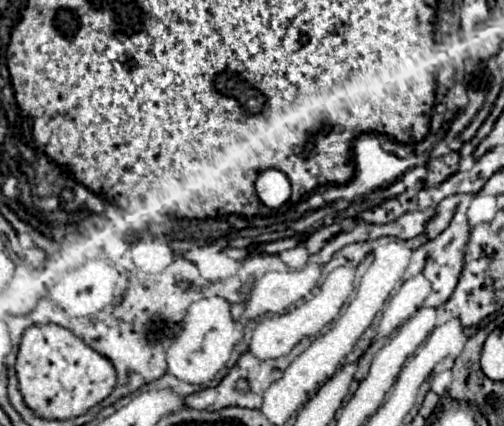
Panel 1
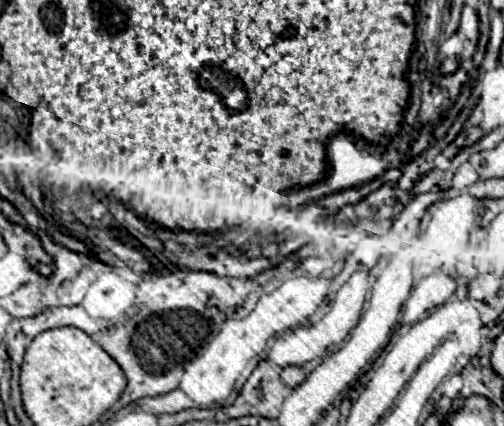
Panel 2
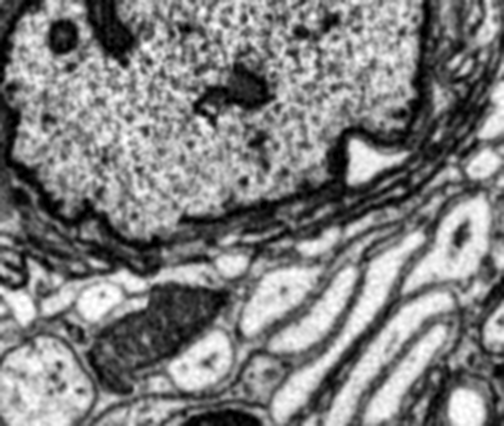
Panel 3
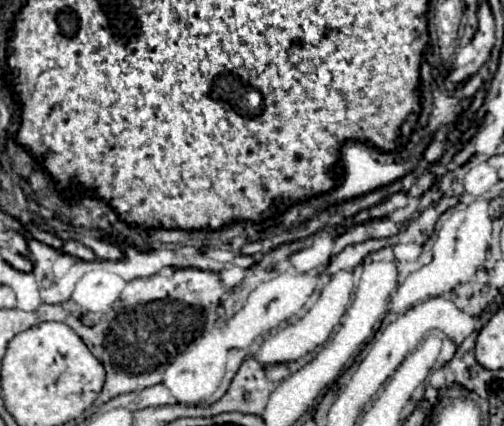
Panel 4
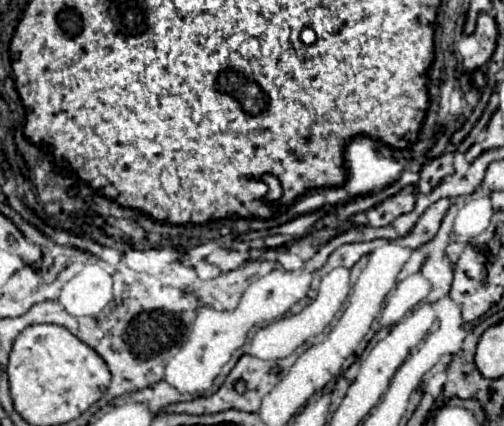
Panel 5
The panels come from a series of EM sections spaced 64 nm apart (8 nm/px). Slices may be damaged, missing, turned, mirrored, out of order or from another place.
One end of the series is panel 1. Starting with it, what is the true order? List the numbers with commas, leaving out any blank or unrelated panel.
1, 5, 2, 4, 3

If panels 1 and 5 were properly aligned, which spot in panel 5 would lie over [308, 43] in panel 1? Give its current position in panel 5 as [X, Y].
[313, 41]

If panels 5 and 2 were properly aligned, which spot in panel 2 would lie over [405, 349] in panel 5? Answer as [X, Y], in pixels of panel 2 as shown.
[421, 354]

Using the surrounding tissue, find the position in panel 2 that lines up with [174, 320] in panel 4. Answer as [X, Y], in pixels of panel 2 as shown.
[190, 325]

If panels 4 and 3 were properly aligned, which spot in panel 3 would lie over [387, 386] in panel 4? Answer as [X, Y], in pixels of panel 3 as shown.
[391, 374]

